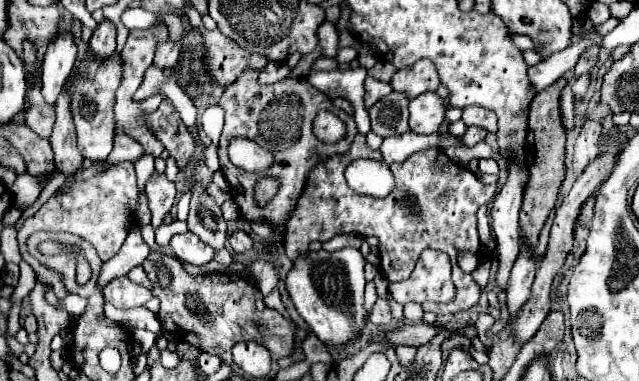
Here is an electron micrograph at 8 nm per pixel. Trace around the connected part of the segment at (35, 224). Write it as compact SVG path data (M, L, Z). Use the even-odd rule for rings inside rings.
M131 161L111 167L101 177L89 181L71 181L71 187L65 187L61 193L53 195L35 215L25 217L19 229L19 250L23 261L29 261L31 255L25 249L25 241L35 231L69 231L87 239L99 253L103 261L109 261L123 245L131 227L135 225L135 211L139 205L137 177Z

